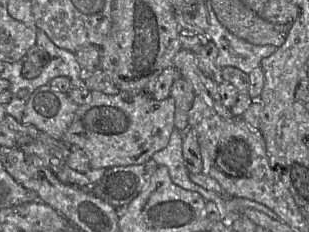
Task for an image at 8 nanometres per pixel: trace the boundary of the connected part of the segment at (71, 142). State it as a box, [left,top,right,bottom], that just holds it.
[62,91,175,169]

